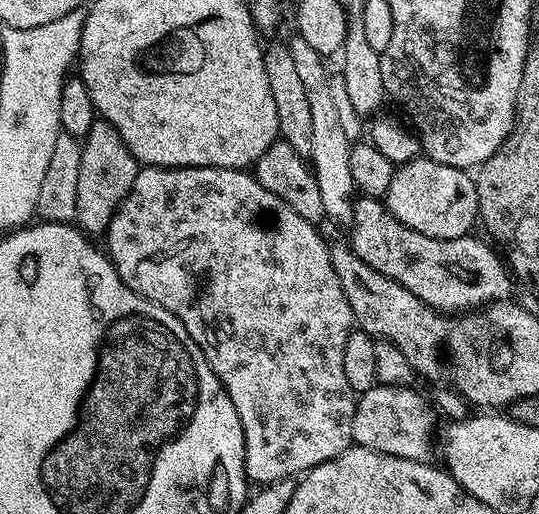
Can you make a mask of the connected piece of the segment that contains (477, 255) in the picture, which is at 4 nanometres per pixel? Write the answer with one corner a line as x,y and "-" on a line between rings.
376,197
357,198
350,224
350,246
370,269
378,269
386,277
398,281
402,289
410,289
426,305
445,313
475,311
489,303
509,298
513,276
500,259
480,239
471,234
457,239
435,239
418,233
398,221
387,206

